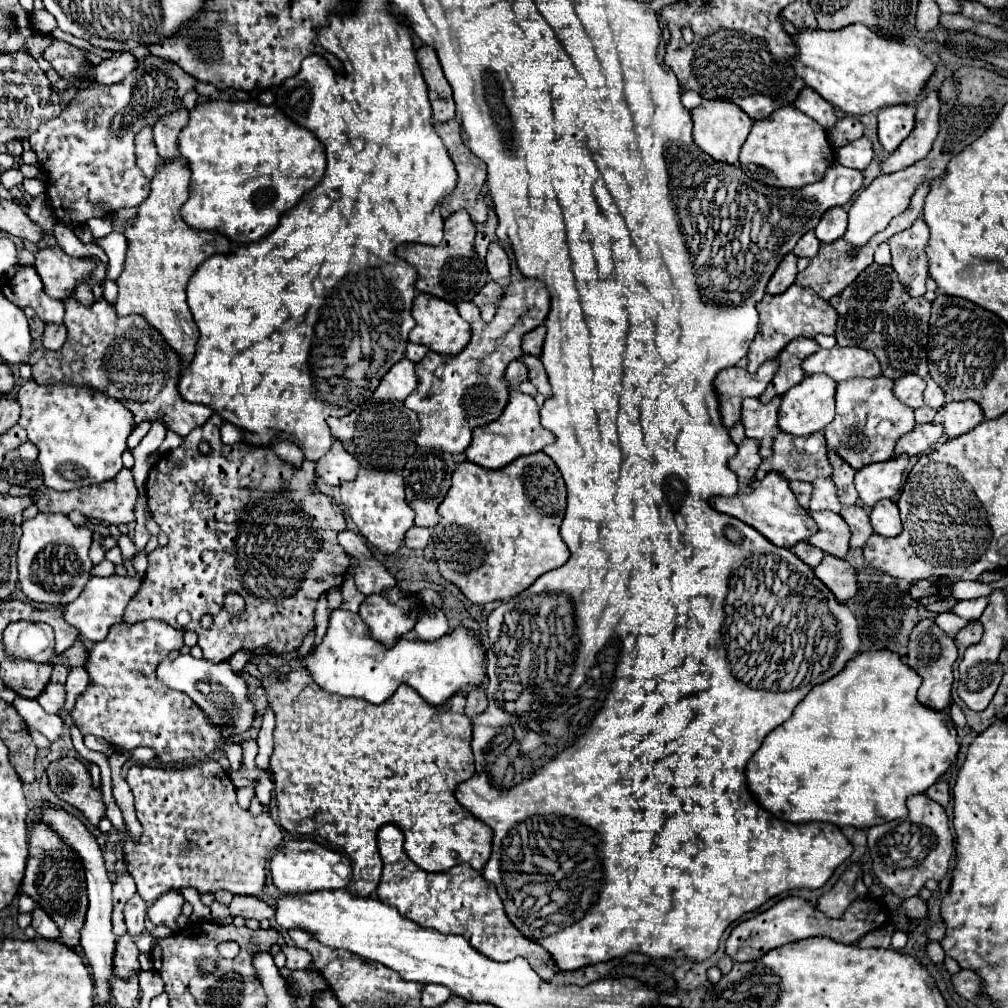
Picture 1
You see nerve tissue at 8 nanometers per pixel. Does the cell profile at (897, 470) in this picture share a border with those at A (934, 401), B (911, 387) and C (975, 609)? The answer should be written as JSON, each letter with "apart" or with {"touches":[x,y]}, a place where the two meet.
{"A":"apart","B":"apart","C":"apart"}

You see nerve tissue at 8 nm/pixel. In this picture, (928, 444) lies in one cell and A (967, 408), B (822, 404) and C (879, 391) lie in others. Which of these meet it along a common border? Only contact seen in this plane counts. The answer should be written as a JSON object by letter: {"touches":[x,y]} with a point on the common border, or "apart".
{"A":{"touches":[940,423]},"B":"apart","C":{"touches":[900,437]}}

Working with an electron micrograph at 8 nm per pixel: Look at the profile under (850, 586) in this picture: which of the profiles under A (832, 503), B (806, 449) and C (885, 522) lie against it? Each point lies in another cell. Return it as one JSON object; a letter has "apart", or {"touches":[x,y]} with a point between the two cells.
{"A":"apart","B":"apart","C":"apart"}

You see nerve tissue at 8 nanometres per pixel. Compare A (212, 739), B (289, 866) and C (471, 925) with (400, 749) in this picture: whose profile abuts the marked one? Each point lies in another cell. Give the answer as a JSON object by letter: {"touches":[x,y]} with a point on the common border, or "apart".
{"A":"apart","B":{"touches":[302,837]},"C":{"touches":[410,858]}}

